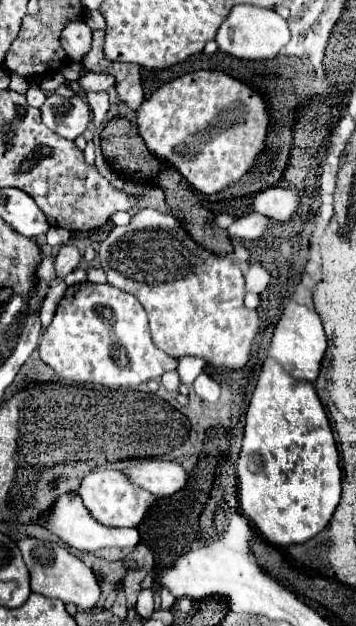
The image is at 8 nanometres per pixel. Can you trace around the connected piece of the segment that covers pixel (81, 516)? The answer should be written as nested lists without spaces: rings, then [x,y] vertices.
[[[66,493],[62,495],[54,507],[40,519],[40,525],[52,531],[58,539],[62,539],[66,545],[70,545],[76,551],[96,551],[102,547],[136,547],[140,541],[138,529],[116,529],[116,527],[106,527],[98,523],[88,509],[84,507],[82,499],[78,493]]]

